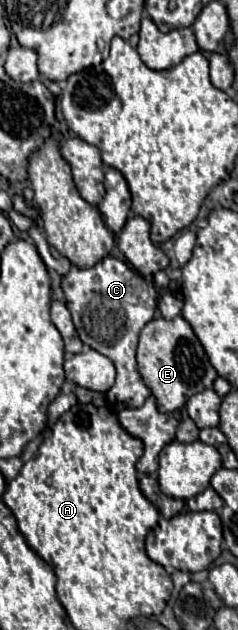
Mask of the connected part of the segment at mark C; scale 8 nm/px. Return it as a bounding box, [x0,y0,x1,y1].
[62,256,158,410]

